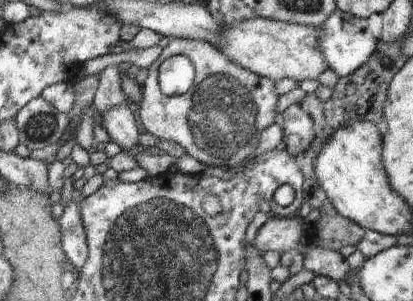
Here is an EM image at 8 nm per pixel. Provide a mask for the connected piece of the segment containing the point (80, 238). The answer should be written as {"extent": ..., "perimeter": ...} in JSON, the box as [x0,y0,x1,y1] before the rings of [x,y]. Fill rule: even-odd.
{"extent":[57,201,89,272],"perimeter":[[[72,201],[57,222],[60,225],[62,248],[74,268],[80,272],[88,260],[89,250],[79,207]]]}

